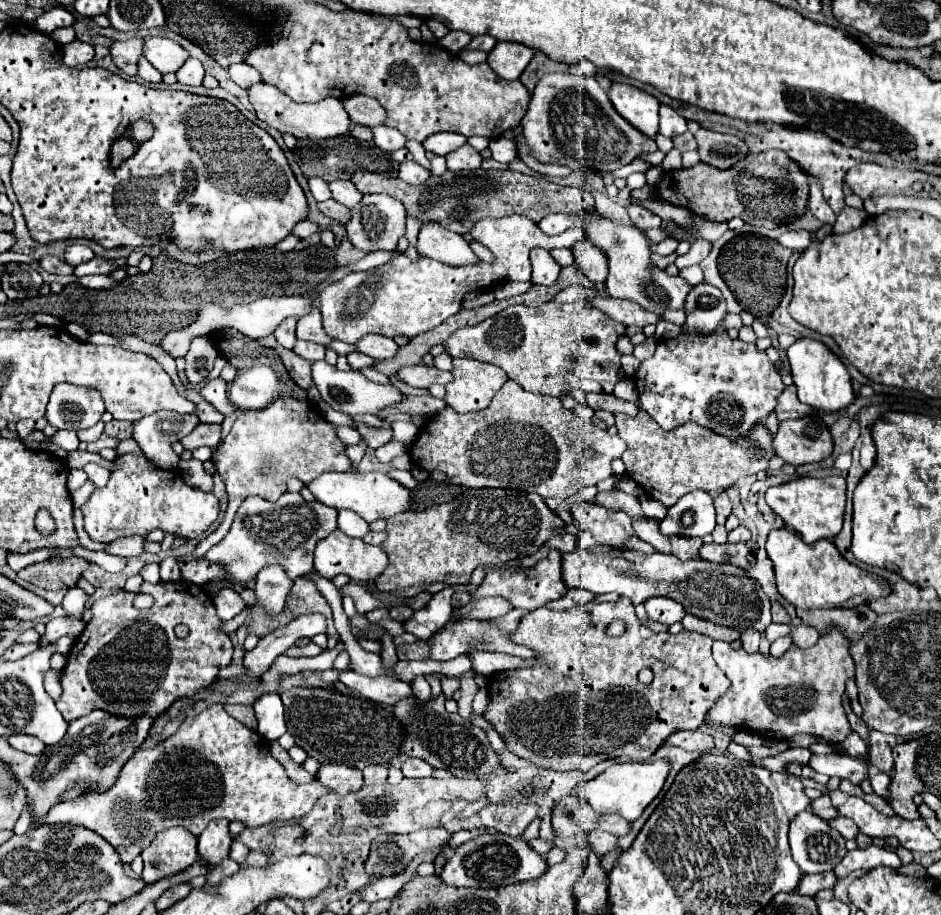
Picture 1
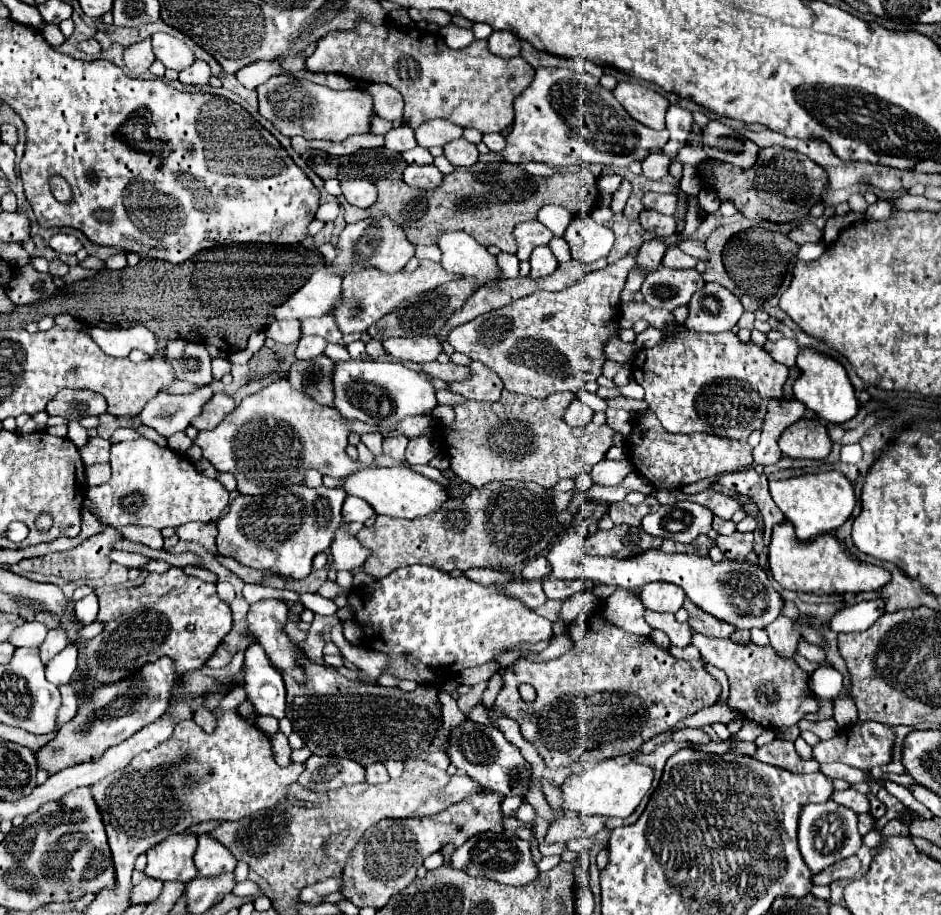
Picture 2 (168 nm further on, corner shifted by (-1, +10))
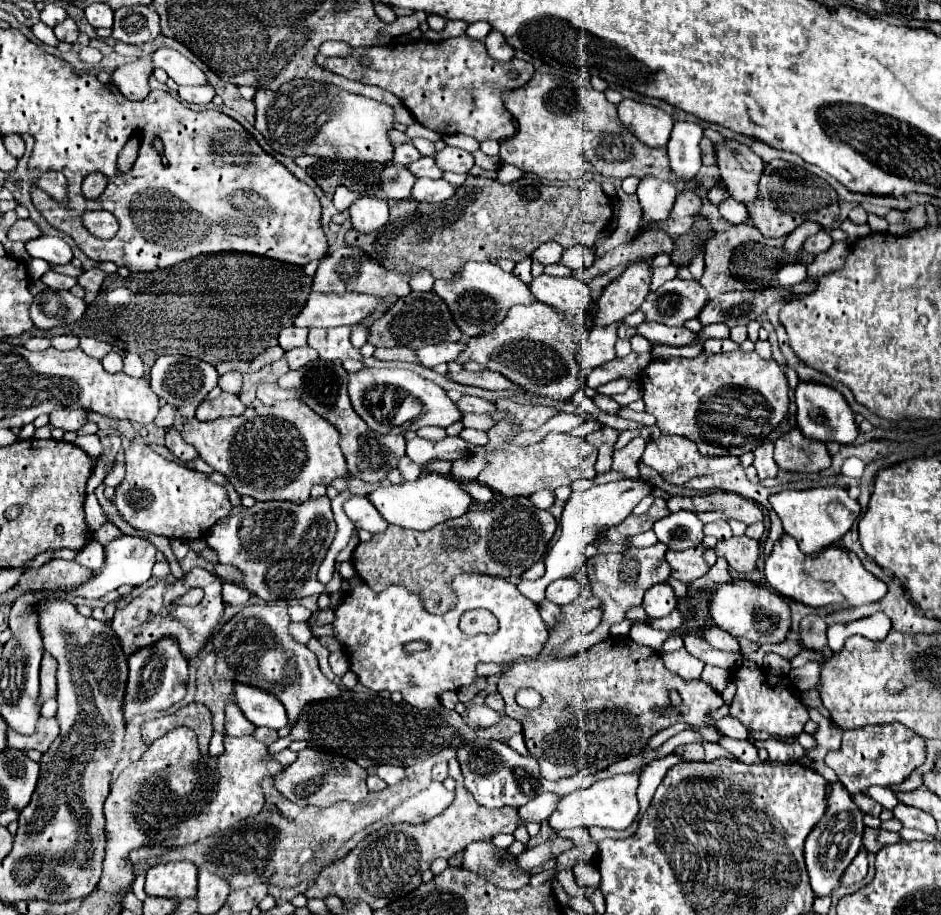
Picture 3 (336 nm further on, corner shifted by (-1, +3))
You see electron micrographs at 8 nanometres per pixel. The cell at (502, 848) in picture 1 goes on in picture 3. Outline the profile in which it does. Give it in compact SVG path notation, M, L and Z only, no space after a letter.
M491 842L469 844L463 852L461 868L477 872L503 890L519 890L529 884L529 874L519 868L517 858L509 850L497 848Z

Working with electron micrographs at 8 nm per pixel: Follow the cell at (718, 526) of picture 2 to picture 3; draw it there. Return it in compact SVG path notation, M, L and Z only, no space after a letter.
M723 520L707 524L707 526L705 526L705 534L711 534L711 536L715 536L717 540L727 540L727 538L731 538L731 536L733 536L733 534L731 534L731 528L729 528L729 524L727 524L727 522L723 522Z

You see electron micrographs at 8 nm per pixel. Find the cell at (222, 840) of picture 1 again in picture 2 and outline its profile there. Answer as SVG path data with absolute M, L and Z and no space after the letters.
M199 835L199 847L195 853L195 867L199 877L233 873L235 865L235 857L223 845L219 845L219 841L211 839L209 835Z

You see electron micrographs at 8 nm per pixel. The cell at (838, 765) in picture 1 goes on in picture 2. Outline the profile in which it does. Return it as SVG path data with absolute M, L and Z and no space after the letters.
M869 721L869 723L857 723L857 725L849 727L847 735L839 733L833 739L819 741L813 747L813 755L819 763L839 761L839 763L851 765L851 767L861 769L861 771L871 771L873 767L881 767L881 765L887 765L891 761L893 745L895 745L895 727L889 727L889 725L883 725L877 721Z

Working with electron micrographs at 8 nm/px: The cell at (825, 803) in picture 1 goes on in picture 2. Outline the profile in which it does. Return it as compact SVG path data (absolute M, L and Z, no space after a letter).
M847 789L847 791L835 791L833 797L831 797L835 803L839 805L845 805L849 809L853 809L855 813L867 813L869 811L869 799L855 791L855 789Z

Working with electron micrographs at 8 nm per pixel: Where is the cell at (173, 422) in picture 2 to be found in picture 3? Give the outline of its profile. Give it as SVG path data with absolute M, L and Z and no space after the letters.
M165 404L161 410L159 410L159 414L155 416L155 424L157 426L161 426L161 428L173 428L173 424L175 424L175 414L177 414L177 408L173 406L173 404Z

